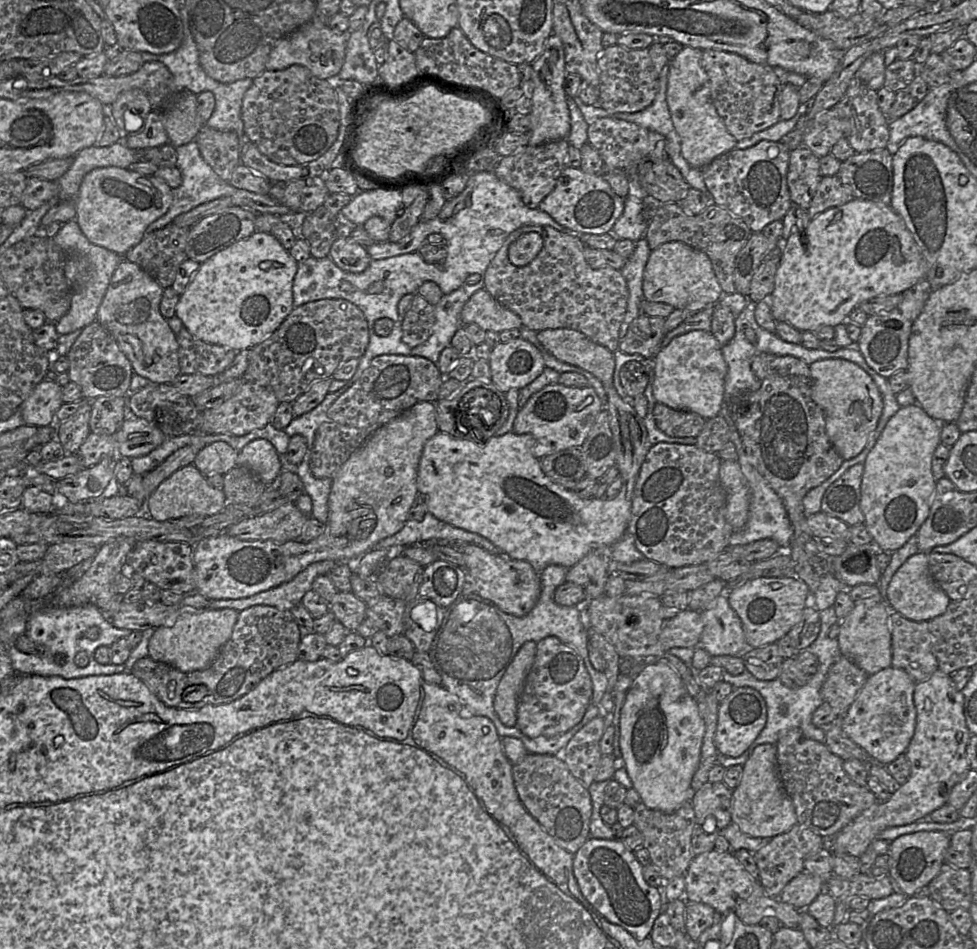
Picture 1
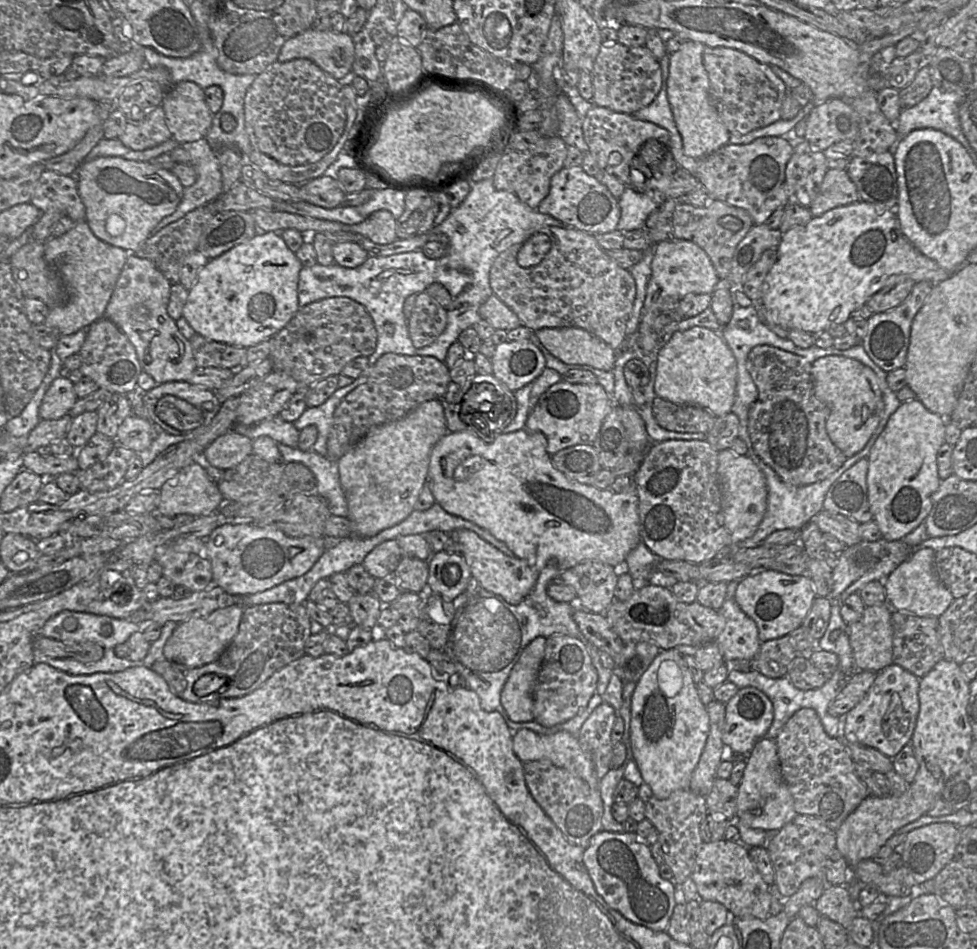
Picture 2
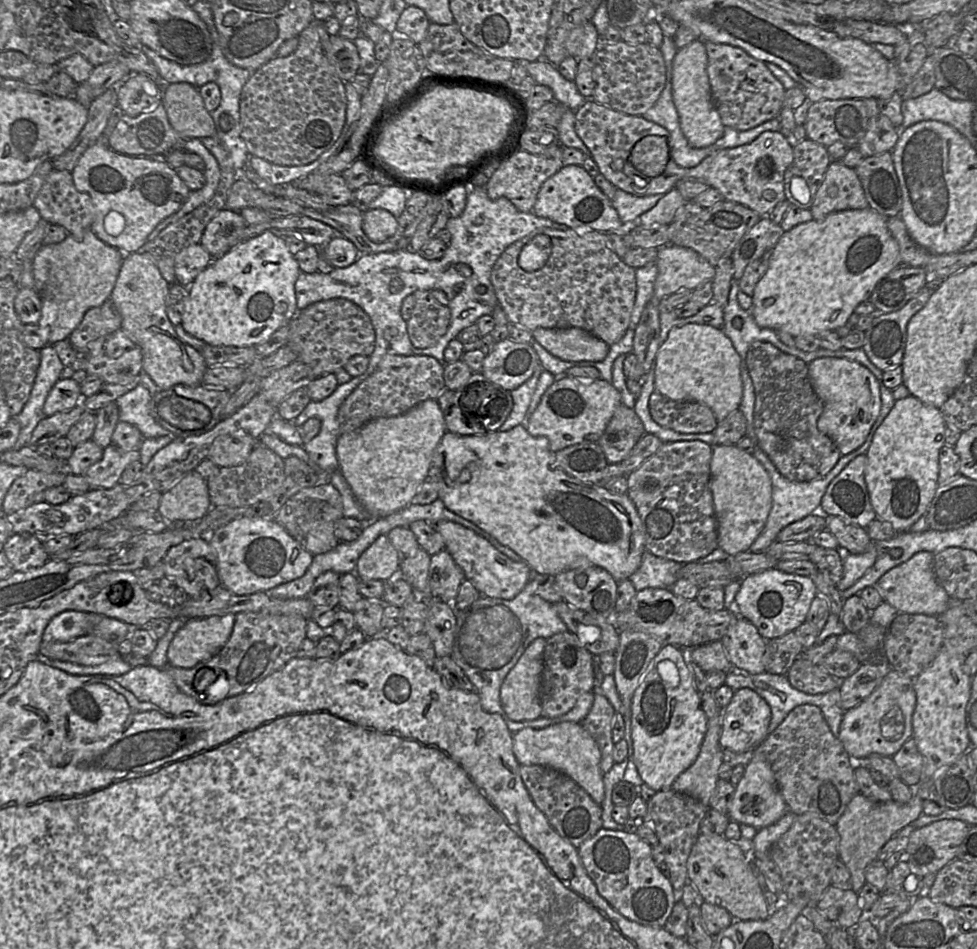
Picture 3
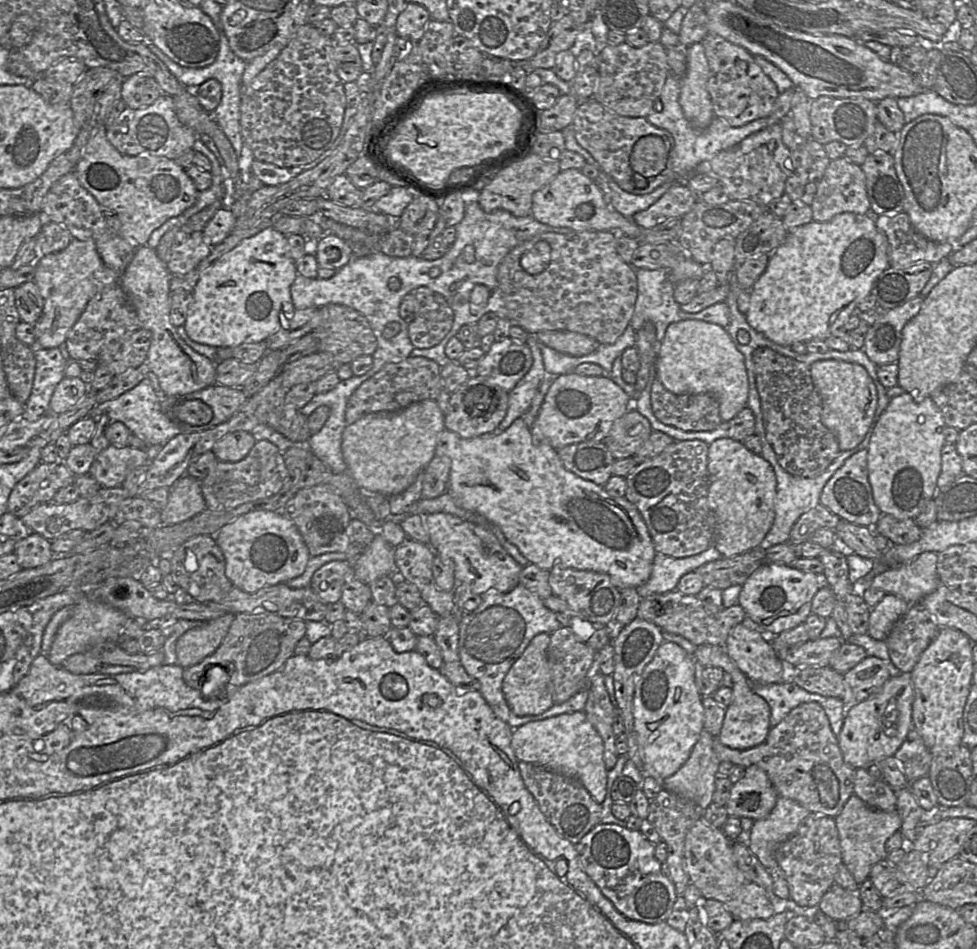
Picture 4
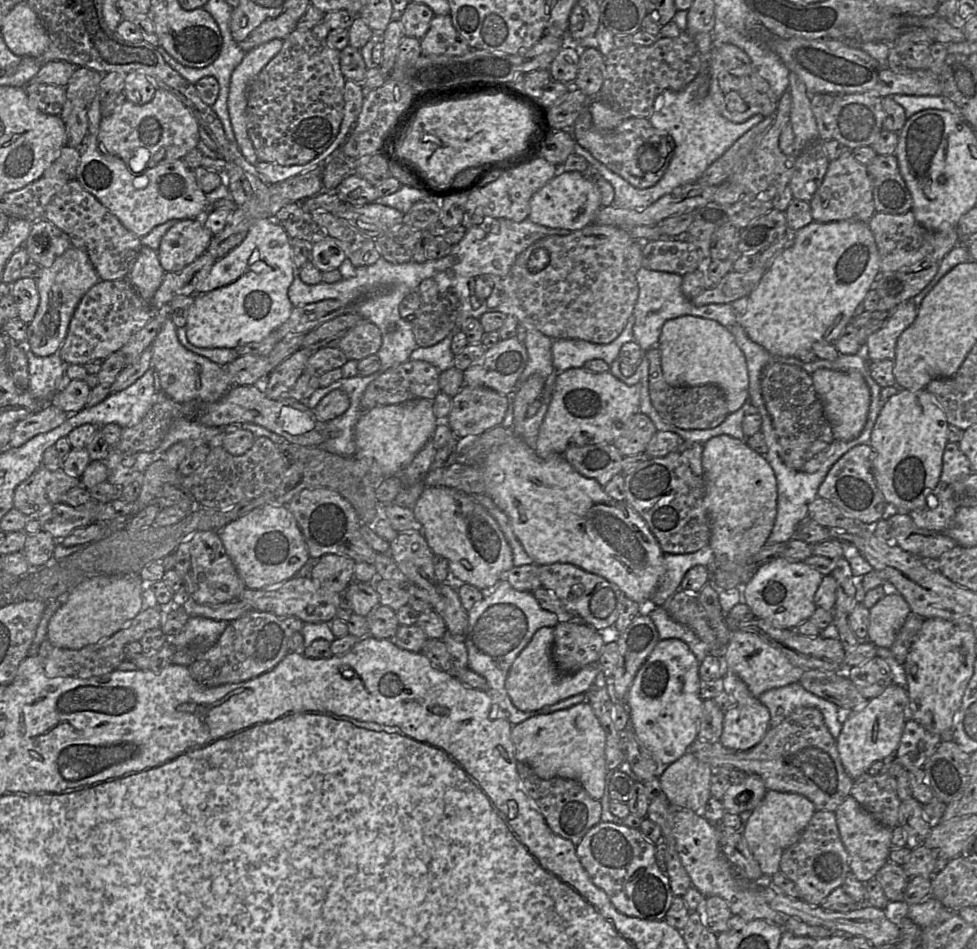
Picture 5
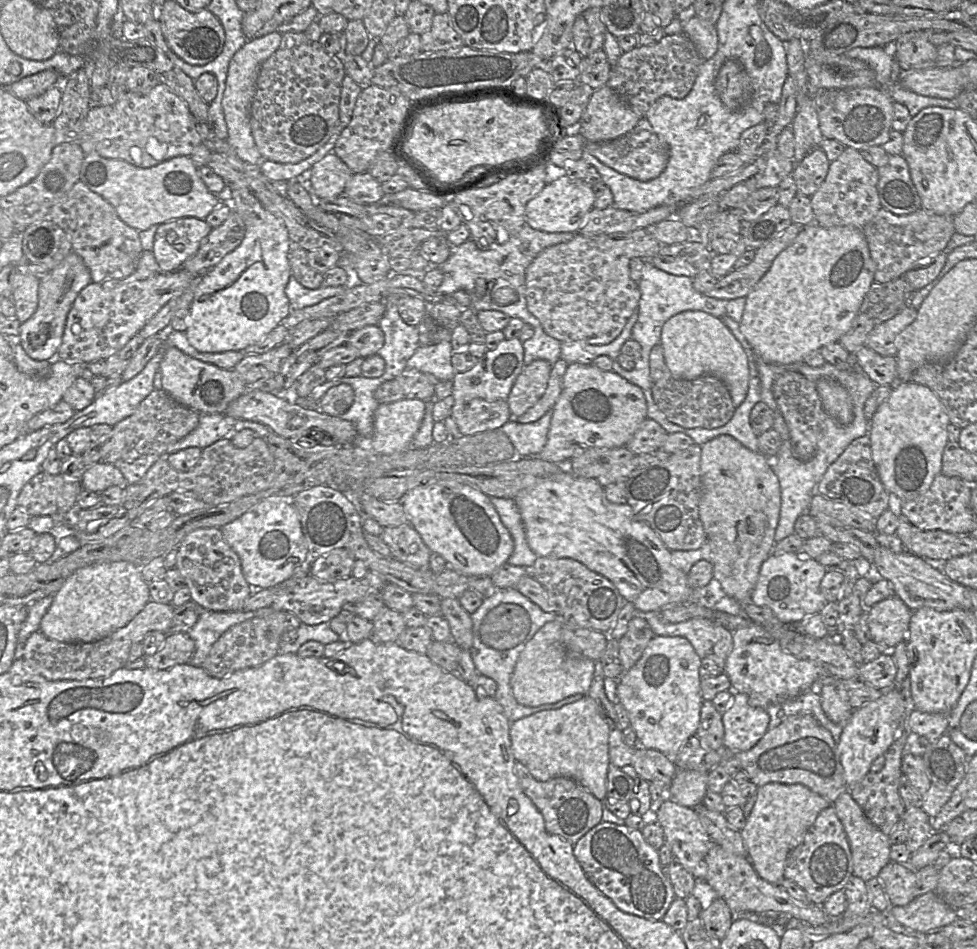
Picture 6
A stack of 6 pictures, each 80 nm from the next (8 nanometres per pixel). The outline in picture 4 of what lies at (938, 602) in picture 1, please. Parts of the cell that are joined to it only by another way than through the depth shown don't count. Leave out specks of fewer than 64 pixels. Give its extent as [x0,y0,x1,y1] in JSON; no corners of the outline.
[869,552,941,606]

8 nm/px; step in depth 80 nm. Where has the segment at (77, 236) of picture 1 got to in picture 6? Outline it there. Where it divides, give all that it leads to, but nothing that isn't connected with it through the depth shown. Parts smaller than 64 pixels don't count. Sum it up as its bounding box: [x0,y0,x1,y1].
[19,251,92,361]

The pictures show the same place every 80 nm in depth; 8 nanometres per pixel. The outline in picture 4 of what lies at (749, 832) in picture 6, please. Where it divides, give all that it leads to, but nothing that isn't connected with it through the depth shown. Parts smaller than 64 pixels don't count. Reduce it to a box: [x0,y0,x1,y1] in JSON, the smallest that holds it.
[748,797,809,869]

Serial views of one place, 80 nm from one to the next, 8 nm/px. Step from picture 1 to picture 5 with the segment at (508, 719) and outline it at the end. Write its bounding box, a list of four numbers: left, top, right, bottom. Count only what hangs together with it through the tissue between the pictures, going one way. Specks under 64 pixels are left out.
[506,628,600,711]

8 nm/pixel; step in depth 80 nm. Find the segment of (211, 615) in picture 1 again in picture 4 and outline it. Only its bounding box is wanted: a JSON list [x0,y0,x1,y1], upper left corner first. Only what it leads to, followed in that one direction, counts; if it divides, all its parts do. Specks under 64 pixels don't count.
[176,613,235,669]

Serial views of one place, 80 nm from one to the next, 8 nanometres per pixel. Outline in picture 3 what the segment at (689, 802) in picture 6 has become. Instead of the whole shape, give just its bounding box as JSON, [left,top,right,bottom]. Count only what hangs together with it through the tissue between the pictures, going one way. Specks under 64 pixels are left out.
[672,708,725,806]

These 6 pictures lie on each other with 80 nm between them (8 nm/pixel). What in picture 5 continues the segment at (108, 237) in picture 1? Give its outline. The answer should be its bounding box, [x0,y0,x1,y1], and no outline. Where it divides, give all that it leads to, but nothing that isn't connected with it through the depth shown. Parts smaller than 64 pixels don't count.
[76,89,213,238]

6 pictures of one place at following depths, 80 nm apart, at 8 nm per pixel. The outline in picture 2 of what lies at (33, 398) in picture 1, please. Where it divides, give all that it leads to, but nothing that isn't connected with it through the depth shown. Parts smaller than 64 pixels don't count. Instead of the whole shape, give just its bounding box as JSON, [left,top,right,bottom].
[39,378,77,420]

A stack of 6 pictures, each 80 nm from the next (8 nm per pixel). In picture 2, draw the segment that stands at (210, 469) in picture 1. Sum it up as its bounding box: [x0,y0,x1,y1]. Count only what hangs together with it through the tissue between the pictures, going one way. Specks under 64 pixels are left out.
[202,430,253,471]

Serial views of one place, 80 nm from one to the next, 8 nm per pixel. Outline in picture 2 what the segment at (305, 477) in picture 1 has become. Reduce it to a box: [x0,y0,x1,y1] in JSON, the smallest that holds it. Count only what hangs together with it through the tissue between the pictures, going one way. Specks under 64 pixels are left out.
[277,443,348,516]

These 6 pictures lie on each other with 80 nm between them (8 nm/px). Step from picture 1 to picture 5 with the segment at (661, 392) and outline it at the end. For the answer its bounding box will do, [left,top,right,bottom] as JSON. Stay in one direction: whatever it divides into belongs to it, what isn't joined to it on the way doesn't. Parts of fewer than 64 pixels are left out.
[658,316,749,413]

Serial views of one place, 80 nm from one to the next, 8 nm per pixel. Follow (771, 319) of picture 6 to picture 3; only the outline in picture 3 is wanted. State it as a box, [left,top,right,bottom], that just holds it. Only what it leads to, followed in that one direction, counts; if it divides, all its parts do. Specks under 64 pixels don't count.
[751,207,901,337]

